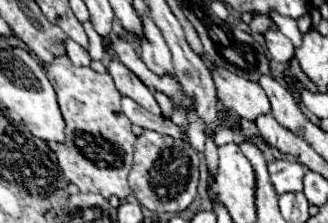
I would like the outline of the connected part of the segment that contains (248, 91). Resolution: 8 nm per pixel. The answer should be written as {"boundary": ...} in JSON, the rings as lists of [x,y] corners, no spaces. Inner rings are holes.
{"boundary":[[[203,57],[203,61],[213,73],[219,101],[223,103],[225,109],[235,111],[239,117],[249,121],[257,121],[257,117],[271,113],[271,103],[257,83],[243,81],[243,77],[227,73],[227,69],[219,69],[207,57]]]}

